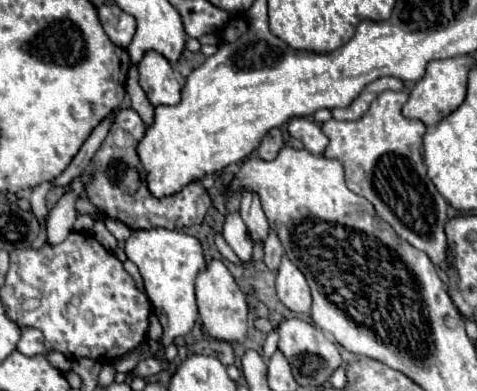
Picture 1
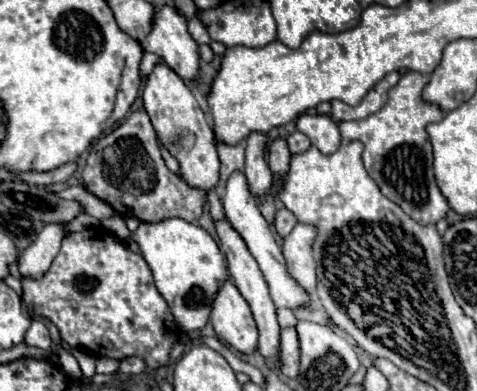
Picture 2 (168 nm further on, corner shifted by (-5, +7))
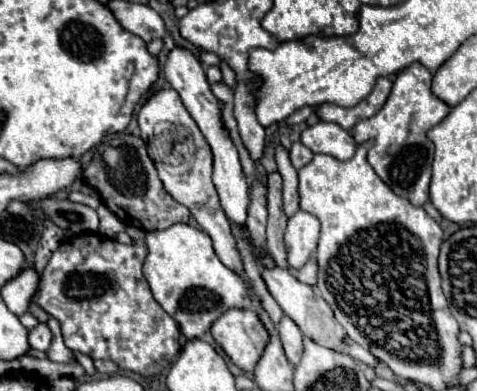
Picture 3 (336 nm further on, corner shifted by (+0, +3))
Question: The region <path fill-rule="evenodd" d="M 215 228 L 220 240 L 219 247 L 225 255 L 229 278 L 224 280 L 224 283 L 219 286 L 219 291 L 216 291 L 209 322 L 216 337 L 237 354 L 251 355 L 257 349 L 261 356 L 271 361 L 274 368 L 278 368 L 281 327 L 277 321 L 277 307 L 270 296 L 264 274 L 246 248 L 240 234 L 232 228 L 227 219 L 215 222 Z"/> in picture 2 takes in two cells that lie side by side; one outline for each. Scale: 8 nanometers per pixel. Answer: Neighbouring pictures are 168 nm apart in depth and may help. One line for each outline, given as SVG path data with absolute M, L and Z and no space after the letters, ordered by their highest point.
M227 219L215 222L215 228L219 236L219 247L221 252L225 255L225 261L229 273L229 277L235 284L244 300L248 302L250 310L252 311L253 318L259 333L257 350L262 354L261 356L271 361L274 368L279 367L278 351L281 335L281 327L277 321L277 307L272 301L270 296L269 286L264 279L264 274L261 272L258 263L252 257L252 254L246 248L246 244L240 234L232 228Z
M230 277L216 291L209 322L216 337L237 354L251 355L257 349L259 333L252 311Z

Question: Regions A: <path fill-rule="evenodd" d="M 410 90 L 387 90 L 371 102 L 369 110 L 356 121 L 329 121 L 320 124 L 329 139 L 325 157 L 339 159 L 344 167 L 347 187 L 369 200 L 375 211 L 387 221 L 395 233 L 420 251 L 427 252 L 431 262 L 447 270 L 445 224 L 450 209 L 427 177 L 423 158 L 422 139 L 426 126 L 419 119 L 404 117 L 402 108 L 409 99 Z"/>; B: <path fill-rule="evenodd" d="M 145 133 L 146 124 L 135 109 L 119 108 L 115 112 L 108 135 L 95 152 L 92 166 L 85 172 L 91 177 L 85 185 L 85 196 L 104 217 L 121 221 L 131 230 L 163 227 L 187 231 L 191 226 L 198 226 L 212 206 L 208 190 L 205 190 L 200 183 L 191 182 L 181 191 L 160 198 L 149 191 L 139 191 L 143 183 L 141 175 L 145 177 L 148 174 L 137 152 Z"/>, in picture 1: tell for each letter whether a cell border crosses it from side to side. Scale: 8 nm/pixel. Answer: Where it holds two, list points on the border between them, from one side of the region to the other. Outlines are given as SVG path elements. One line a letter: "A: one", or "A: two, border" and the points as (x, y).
A: one
B: one

